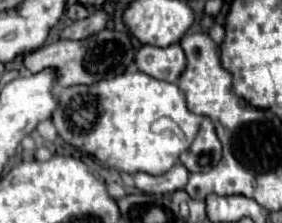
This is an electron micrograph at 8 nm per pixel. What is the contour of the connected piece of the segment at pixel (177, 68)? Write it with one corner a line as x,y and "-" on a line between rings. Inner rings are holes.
172,44
166,48
160,46
142,46
136,54
136,66
158,78
158,80
166,80
166,82
176,82
182,72
186,70
186,56
184,50
180,48
180,44

